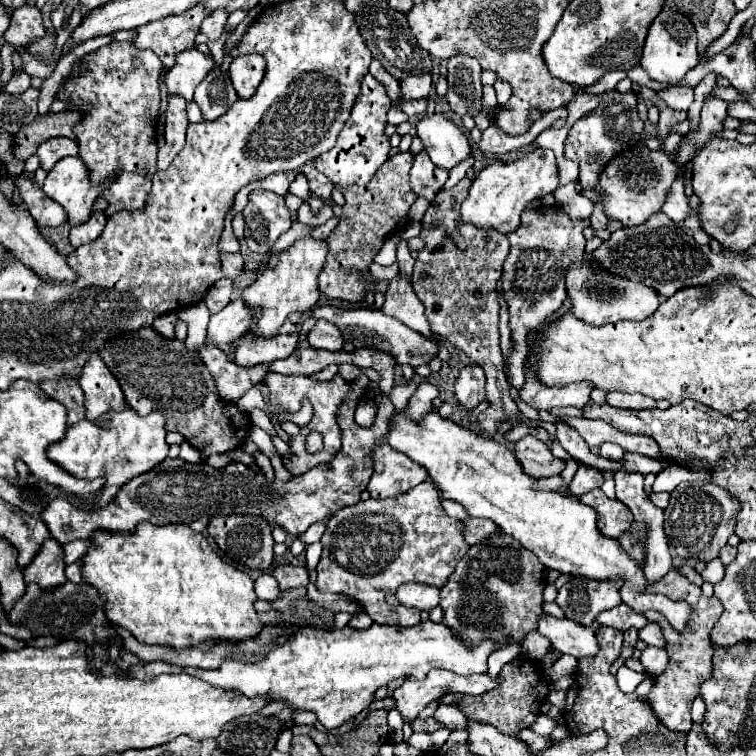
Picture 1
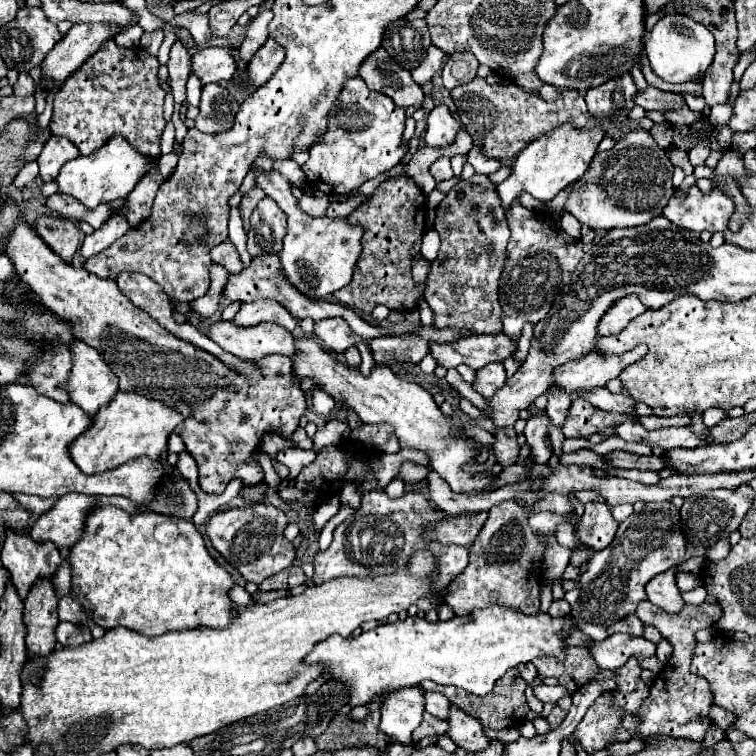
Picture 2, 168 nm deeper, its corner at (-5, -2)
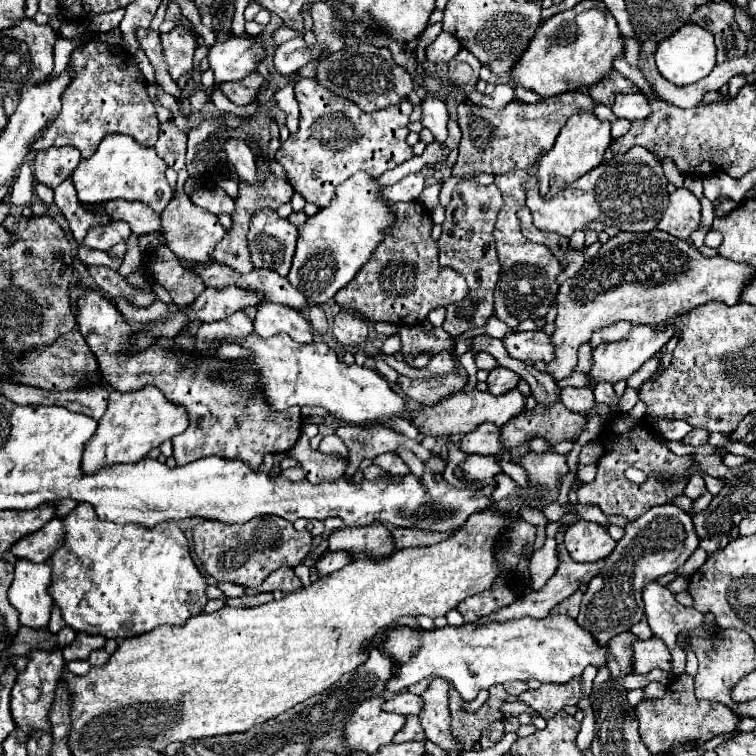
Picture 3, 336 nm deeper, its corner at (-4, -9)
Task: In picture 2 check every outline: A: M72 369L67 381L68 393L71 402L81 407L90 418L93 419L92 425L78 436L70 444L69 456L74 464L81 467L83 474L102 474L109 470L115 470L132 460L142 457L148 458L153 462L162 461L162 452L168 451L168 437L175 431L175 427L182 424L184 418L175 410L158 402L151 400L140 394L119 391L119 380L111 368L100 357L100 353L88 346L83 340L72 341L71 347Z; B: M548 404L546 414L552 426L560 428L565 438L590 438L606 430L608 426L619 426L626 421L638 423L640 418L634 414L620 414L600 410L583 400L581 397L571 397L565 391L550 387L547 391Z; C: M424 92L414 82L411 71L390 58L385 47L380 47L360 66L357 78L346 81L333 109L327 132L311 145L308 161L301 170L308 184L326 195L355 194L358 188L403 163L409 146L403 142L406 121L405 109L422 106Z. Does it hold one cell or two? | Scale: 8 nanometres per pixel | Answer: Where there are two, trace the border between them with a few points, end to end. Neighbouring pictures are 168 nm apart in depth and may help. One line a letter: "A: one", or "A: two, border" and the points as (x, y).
A: two, border (118, 390), (95, 414), (93, 419)
B: two, border (572, 398), (569, 414), (561, 429)
C: two, border (358, 77), (360, 76), (369, 88), (387, 95), (396, 105), (404, 109)

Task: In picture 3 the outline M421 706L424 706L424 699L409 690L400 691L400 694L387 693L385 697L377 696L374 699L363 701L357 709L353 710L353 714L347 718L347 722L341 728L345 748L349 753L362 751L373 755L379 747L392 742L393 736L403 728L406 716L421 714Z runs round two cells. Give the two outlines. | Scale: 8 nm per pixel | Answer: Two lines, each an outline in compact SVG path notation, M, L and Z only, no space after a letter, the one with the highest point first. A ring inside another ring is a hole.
M409 690L400 691L400 694L387 693L382 704L382 708L386 712L398 713L404 716L420 715L421 706L424 706L424 699Z
M385 697L363 701L347 718L343 728L345 748L349 753L362 751L373 755L377 749L392 742L393 736L403 728L406 716L386 712L382 708Z

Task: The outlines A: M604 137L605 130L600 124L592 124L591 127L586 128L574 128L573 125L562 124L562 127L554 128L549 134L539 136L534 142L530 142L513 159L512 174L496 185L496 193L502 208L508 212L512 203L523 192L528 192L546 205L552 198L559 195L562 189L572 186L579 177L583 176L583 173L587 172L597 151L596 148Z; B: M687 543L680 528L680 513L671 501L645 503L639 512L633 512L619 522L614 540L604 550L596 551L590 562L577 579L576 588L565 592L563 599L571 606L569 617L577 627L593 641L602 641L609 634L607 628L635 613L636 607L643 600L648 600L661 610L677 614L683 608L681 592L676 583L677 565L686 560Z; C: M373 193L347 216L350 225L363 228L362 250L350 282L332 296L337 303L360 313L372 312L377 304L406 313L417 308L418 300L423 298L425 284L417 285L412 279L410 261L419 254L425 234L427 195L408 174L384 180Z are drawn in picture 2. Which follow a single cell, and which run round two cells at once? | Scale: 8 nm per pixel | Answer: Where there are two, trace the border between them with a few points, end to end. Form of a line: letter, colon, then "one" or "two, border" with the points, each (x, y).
A: one
B: two, border (675, 567), (669, 567), (660, 571), (645, 584), (644, 592), (647, 599)
C: one

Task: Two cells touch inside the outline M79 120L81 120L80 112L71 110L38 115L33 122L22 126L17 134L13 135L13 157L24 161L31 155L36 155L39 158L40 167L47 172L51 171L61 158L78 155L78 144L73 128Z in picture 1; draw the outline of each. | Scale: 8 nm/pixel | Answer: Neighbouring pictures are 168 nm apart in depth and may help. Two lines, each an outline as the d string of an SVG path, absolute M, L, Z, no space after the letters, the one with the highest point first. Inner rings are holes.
M63 110L55 114L38 115L33 122L22 126L13 135L13 157L19 161L28 160L36 155L39 144L56 137L76 139L73 128L81 120L80 112Z
M56 137L45 140L39 144L36 156L39 158L40 167L49 172L55 163L66 156L77 156L78 144L76 139L69 137Z

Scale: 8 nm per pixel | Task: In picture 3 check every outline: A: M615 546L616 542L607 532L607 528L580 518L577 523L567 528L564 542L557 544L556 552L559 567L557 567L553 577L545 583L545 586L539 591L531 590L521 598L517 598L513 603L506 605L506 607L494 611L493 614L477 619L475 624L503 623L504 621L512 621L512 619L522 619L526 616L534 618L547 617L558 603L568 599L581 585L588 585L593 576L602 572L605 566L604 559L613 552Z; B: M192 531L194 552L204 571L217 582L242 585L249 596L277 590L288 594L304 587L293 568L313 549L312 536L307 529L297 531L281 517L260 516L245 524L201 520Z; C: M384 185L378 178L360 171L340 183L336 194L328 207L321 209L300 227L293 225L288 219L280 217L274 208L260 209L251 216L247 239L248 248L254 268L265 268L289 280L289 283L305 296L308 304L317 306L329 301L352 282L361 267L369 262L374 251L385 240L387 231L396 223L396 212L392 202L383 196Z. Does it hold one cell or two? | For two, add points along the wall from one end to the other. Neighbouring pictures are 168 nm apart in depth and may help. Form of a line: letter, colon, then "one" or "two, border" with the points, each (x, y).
A: two, border (564, 542), (566, 551), (576, 562), (603, 560)
B: two, border (292, 568), (286, 565), (280, 566), (259, 585), (247, 586), (245, 588)
C: two, border (298, 227), (295, 249), (286, 277)

